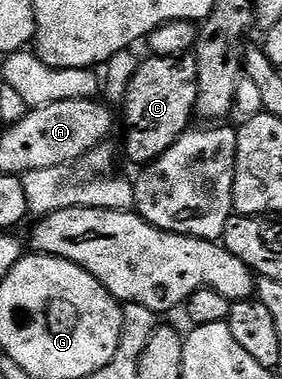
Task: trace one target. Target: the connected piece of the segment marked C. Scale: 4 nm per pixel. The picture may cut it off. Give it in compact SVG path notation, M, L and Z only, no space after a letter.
M150 57L140 67L134 68L135 76L128 87L127 100L121 107L121 123L127 126L123 135L122 146L127 146L125 155L138 165L152 163L169 145L173 145L192 126L198 97L197 61L193 57Z

